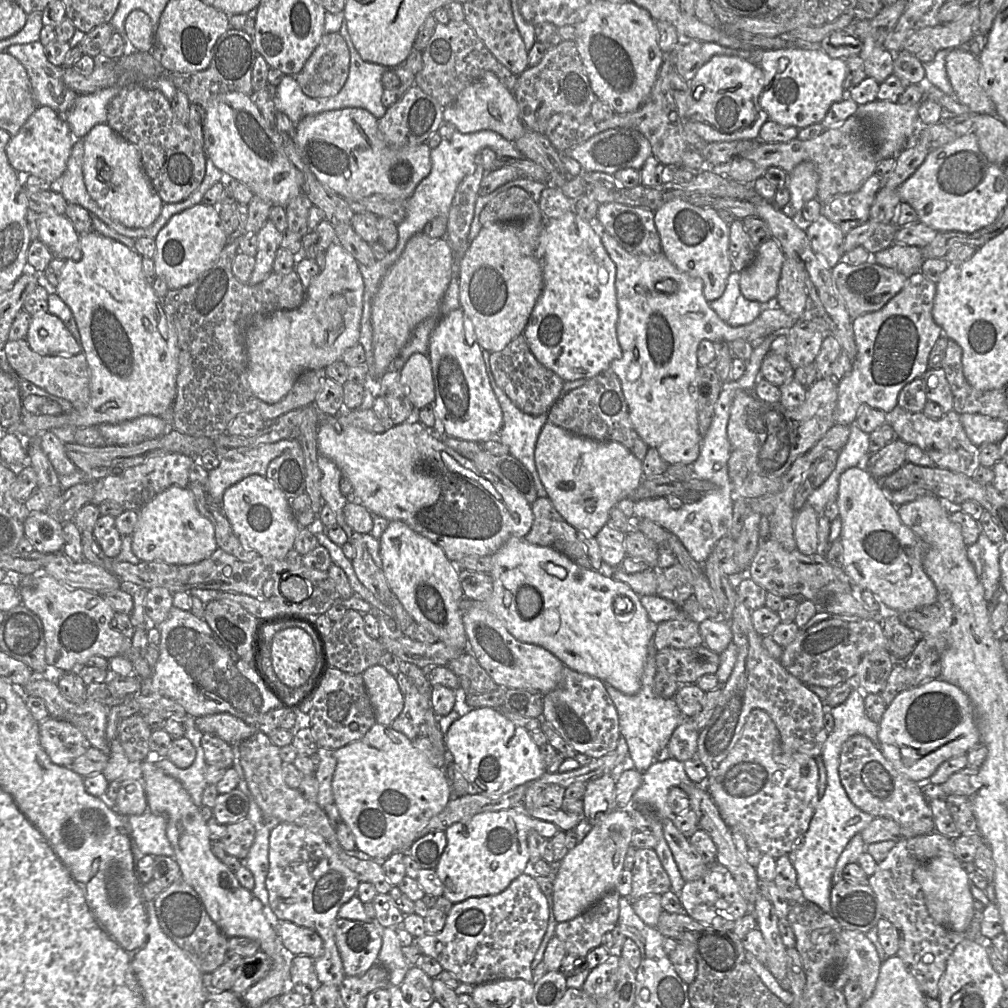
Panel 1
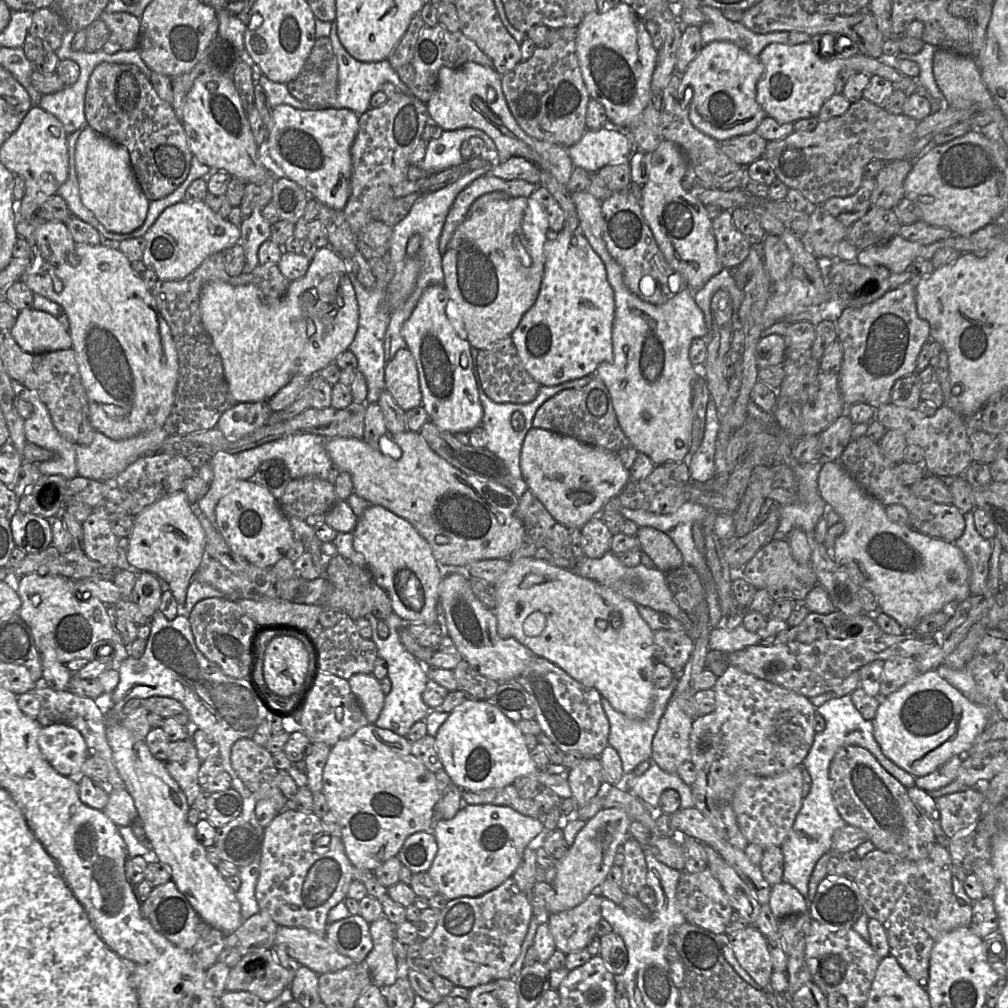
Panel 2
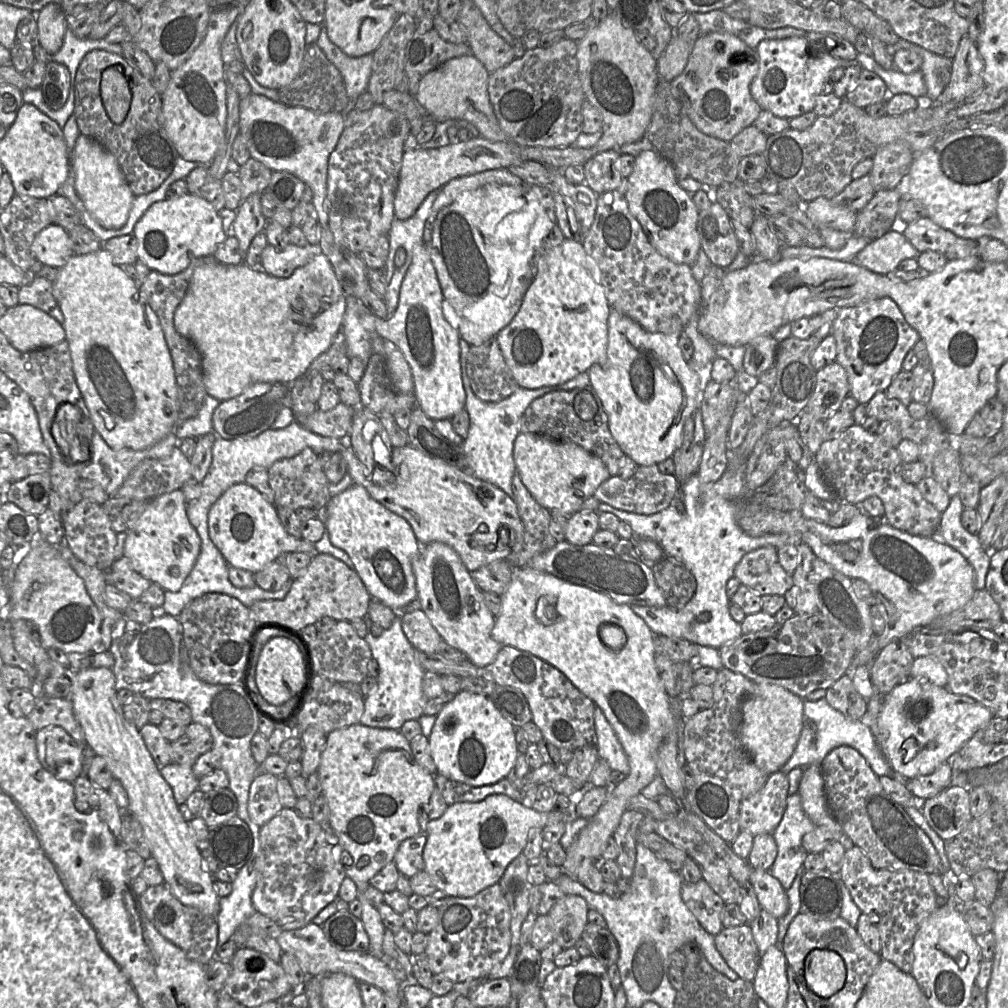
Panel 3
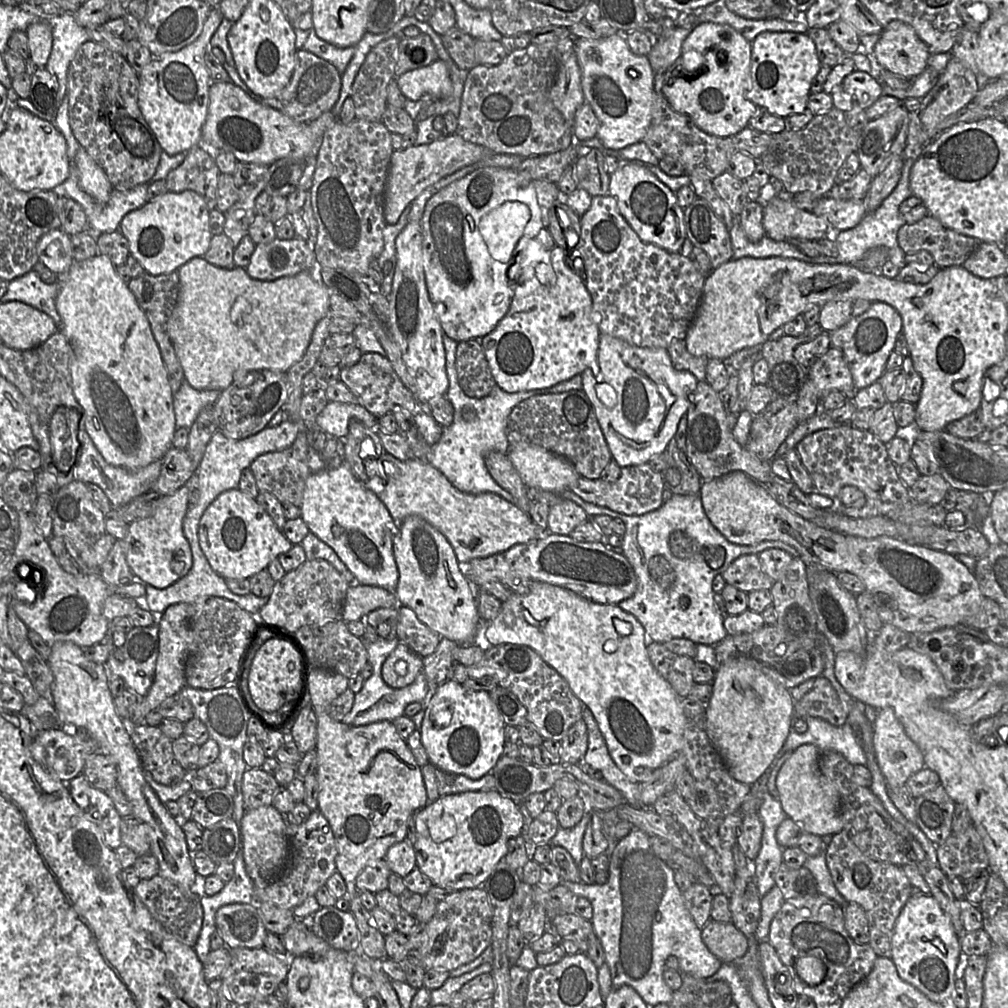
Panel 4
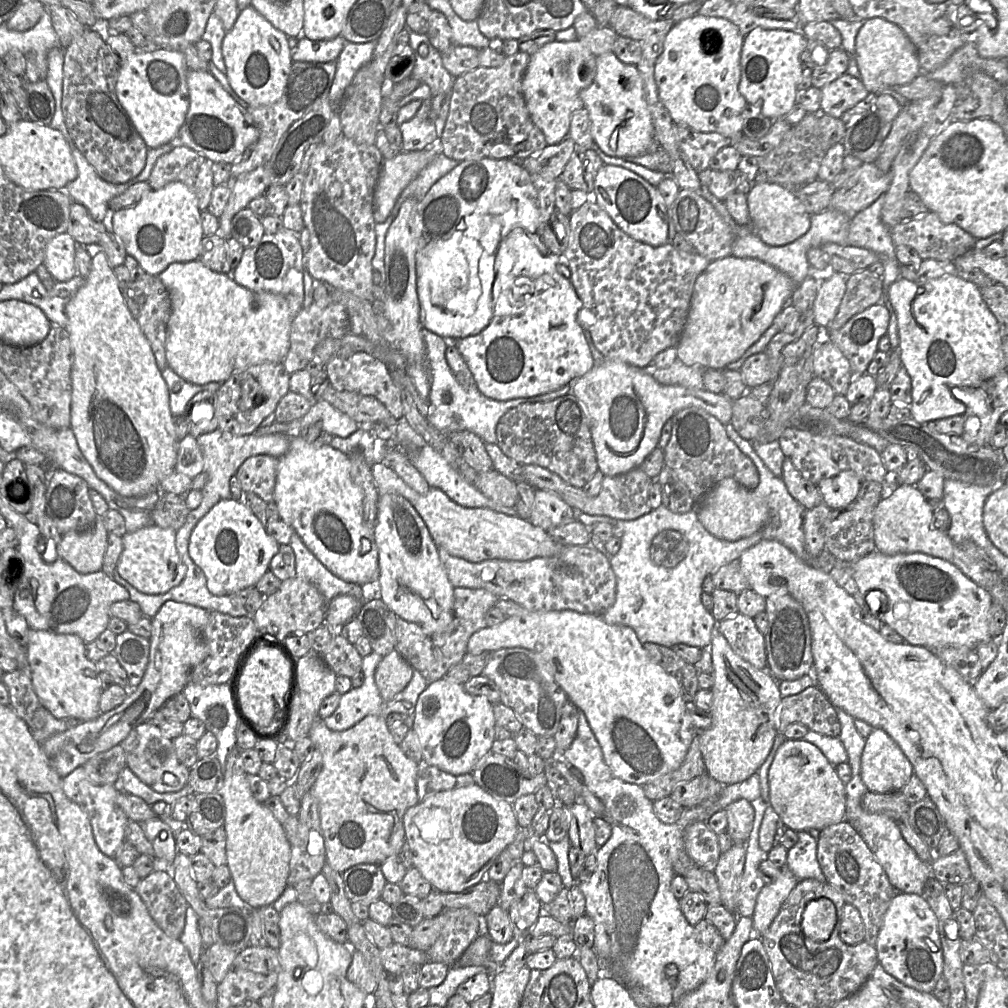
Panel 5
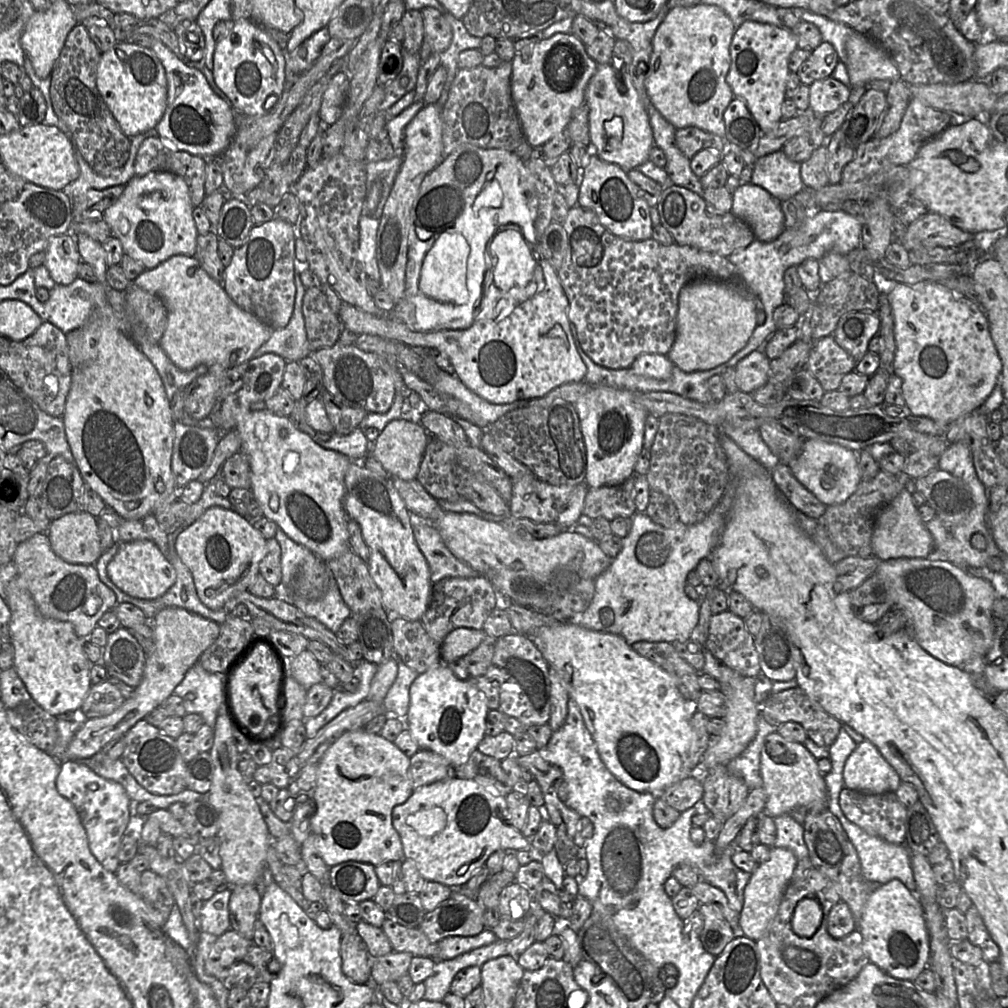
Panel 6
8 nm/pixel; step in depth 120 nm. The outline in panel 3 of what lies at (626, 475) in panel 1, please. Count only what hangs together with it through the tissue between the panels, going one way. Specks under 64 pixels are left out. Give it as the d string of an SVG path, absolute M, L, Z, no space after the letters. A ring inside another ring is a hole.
M519 433L514 441L516 472L533 498L550 512L571 516L581 510L584 501L611 477L600 458L569 442L553 440L533 433Z

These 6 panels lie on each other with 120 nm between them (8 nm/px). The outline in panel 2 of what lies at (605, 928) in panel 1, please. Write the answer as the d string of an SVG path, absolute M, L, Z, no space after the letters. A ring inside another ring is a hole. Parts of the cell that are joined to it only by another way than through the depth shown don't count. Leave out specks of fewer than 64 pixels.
M591 893L576 907L549 916L549 929L558 950L567 955L586 949L597 936L597 925L603 919L603 898L599 893Z

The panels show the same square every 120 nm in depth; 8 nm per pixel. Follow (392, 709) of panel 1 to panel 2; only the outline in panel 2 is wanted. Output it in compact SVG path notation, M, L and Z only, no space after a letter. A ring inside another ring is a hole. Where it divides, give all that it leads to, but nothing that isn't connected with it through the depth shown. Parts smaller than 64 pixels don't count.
M355 674L348 679L369 723L374 724L384 706L386 694L373 674Z

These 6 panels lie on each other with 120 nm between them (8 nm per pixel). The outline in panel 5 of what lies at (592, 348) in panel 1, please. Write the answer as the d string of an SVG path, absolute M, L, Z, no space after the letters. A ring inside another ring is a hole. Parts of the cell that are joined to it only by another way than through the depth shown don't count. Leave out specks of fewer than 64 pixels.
M521 228L512 230L501 242L495 259L493 314L489 324L477 334L449 341L456 345L474 377L477 389L487 398L507 401L552 392L575 382L594 367L588 341L577 321L582 302L570 279L558 271L558 264L558 255L541 255Z

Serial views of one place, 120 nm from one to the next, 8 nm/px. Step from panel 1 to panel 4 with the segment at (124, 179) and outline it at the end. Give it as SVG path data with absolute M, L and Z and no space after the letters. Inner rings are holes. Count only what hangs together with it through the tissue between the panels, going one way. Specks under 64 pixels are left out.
M81 146L77 151L75 163L79 171L80 187L98 202L106 203L114 187L104 170Z

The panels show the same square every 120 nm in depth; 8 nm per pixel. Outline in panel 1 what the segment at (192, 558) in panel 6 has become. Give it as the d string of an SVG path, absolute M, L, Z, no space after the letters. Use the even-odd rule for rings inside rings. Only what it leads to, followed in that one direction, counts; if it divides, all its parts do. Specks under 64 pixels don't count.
M249 475L227 488L222 509L245 549L253 550L262 557L279 560L284 560L287 553L294 549L300 526L292 513L290 500L265 476Z

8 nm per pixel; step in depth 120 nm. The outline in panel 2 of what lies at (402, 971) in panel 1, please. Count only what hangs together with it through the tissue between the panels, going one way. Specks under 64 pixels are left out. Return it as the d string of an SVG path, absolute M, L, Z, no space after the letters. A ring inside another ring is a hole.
M386 917L370 923L373 948L367 955L366 965L372 981L379 988L386 988L398 979L397 960L393 951L395 925Z

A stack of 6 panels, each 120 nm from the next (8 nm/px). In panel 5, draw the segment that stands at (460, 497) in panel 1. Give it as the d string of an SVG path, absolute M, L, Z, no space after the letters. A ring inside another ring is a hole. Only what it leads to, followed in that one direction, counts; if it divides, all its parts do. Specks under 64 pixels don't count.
M384 461L373 464L371 474L378 499L385 493L396 493L406 498L425 522L436 545L453 556L474 563L492 559L526 561L537 557L551 557L565 546L555 541L541 527L534 526L519 516L509 516L488 508L460 506L438 488L430 488L426 494L419 494Z

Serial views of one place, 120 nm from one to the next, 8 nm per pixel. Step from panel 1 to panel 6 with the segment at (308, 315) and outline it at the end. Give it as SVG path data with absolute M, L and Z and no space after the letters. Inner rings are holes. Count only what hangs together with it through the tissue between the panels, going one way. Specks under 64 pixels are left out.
M171 256L157 267L144 270L132 284L163 300L167 309L167 326L159 344L172 363L183 371L193 370L200 365L209 367L220 364L223 367L234 367L244 364L255 357L274 330L238 307L222 284L213 280L195 257Z

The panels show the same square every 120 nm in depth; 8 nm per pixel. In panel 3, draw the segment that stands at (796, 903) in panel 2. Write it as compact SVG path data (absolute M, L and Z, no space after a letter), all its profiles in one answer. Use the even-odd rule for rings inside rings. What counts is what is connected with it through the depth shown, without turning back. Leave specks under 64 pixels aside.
M753 869L750 879L762 908L779 920L789 910L789 900L781 883L769 872Z

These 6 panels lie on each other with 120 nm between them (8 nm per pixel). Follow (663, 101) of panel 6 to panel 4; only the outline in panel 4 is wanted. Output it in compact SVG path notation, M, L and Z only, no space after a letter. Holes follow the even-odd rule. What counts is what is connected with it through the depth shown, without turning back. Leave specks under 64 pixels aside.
M697 24L682 45L682 55L664 74L662 93L671 108L688 116L702 131L717 137L733 137L748 126L758 106L746 97L751 84L751 42L729 25Z

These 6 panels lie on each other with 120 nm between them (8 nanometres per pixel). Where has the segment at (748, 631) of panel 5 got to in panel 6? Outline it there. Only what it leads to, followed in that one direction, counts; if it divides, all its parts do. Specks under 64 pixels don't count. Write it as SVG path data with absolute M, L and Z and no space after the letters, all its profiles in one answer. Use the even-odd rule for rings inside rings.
M728 610L711 616L704 649L742 676L756 678L762 675L754 637L748 632L744 619Z

